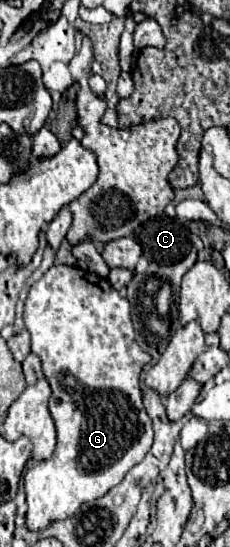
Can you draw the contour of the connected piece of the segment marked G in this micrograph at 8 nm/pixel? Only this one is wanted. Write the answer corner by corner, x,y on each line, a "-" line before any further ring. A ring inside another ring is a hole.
53,265
29,291
27,299
25,299
25,313
23,313
23,321
25,321
25,329
31,333
31,351
35,351
39,357
41,357
41,367
43,367
43,375
45,379
49,381
51,389
53,389
53,395
49,399
49,411
51,411
51,417
57,425
57,447
55,447
55,453
45,459
45,461
39,461
35,463
27,473
25,473
25,493
27,493
27,527
31,531
37,531
37,529
45,529
51,521
55,519
65,519
65,517
71,517
83,503
89,503
89,501
95,501
99,497
103,497
109,489
113,489
115,485
121,483
121,479
125,477
125,473
137,465
145,455
147,451
151,449
153,445
153,421
149,419
145,407
143,407
143,399
141,399
141,389
139,389
139,375
141,375
141,369
151,361
151,355
145,353
139,343
135,341
135,329
133,329
133,321
131,321
131,305
127,301
127,297
121,297
119,291
103,277
95,275
95,273
89,273
89,271
83,271
79,267
69,267
69,265

